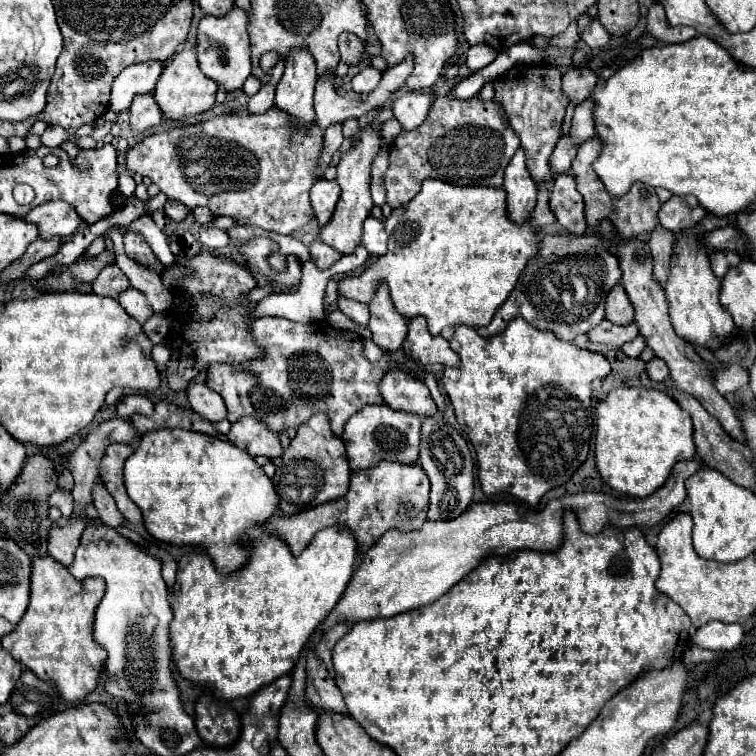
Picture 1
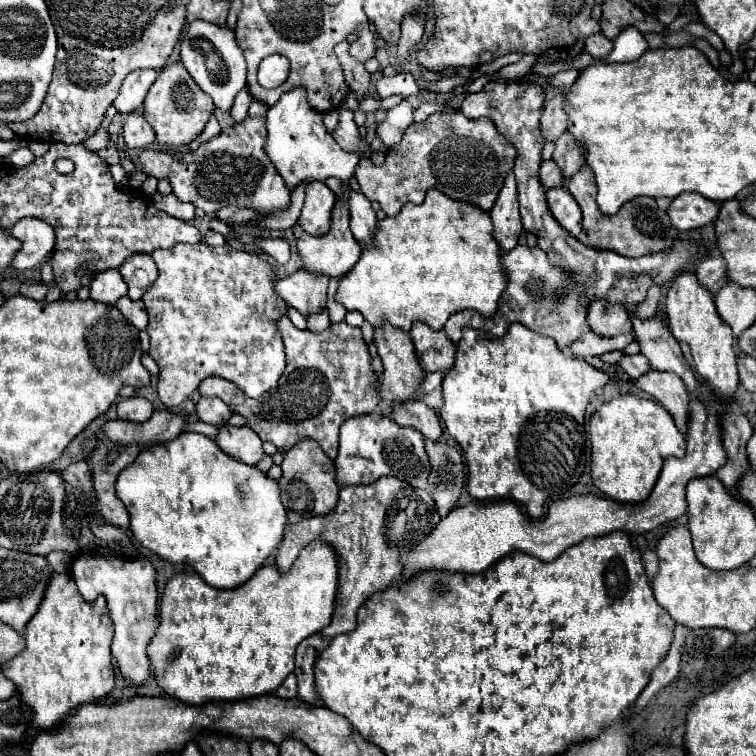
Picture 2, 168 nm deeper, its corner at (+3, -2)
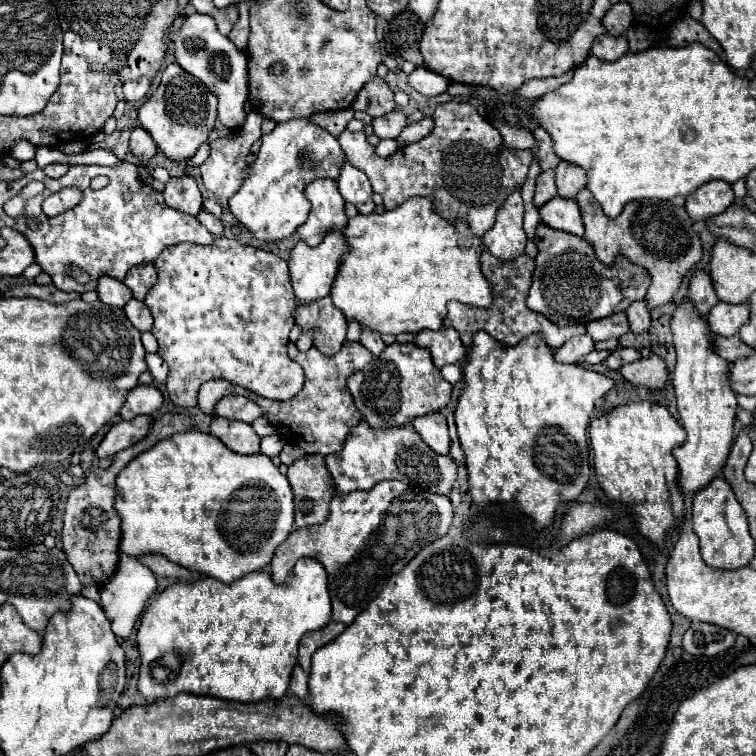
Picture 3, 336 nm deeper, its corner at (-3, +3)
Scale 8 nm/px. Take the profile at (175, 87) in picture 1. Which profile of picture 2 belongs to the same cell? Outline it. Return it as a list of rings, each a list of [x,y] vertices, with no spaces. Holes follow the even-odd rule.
[[[180,61],[166,65],[158,73],[156,83],[150,87],[144,99],[144,119],[152,125],[156,139],[162,147],[180,147],[194,141],[204,131],[212,111],[214,103],[210,95],[206,95],[202,89],[196,87],[194,79],[190,79]]]

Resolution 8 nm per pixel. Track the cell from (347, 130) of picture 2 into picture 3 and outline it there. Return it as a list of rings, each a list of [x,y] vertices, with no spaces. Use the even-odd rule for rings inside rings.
[[[444,102],[434,112],[434,128],[428,136],[402,146],[392,156],[382,158],[368,142],[366,132],[344,130],[338,136],[340,146],[352,166],[366,172],[372,190],[382,194],[384,206],[398,208],[412,196],[434,196],[434,208],[454,222],[462,218],[476,236],[482,236],[496,218],[496,210],[506,196],[526,180],[528,166],[534,160],[530,150],[502,146],[502,134],[466,102]]]

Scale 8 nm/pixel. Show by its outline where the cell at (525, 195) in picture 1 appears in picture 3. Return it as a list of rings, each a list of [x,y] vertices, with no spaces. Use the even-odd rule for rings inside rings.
[[[514,190],[500,206],[494,226],[482,236],[484,246],[496,258],[514,260],[524,252],[528,238],[522,228],[522,216],[524,216],[524,202],[520,190]]]

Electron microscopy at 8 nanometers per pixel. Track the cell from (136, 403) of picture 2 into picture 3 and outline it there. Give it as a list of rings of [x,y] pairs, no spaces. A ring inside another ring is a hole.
[[[138,384],[136,388],[132,388],[126,396],[126,402],[120,410],[120,416],[124,420],[132,420],[140,414],[154,414],[160,406],[162,406],[162,394],[158,392],[158,388],[150,386],[142,386]]]

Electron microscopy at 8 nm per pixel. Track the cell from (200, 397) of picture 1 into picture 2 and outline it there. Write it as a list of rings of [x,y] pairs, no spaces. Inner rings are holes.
[[[200,397],[196,411],[200,421],[210,425],[224,425],[234,415],[234,411],[222,399],[216,397]]]

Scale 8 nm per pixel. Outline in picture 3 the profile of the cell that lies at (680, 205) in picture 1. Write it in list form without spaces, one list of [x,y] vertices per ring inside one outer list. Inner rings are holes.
[[[712,180],[686,198],[686,210],[694,222],[718,216],[732,204],[734,204],[732,186],[722,180]]]

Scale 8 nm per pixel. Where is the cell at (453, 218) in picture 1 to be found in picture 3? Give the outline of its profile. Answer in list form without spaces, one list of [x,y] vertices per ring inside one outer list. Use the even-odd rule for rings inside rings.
[[[410,198],[402,206],[386,210],[384,214],[360,214],[348,222],[344,236],[350,252],[342,260],[338,276],[332,284],[332,302],[344,312],[346,318],[354,318],[362,326],[368,326],[380,334],[396,336],[404,332],[418,334],[424,328],[440,330],[448,314],[446,304],[450,300],[488,308],[496,298],[494,286],[482,274],[482,240],[468,230],[468,222],[448,222],[442,218],[432,206],[432,198]]]

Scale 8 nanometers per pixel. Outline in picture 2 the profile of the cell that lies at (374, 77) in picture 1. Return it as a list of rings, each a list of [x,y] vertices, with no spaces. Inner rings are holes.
[[[398,73],[394,77],[382,77],[376,81],[376,89],[380,93],[380,97],[390,97],[390,95],[400,95],[400,97],[410,97],[414,93],[418,93],[418,85],[414,81],[412,73]]]

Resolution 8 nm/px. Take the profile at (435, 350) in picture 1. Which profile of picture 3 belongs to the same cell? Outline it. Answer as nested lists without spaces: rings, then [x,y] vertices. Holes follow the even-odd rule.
[[[440,328],[440,330],[422,330],[416,336],[416,344],[422,348],[428,348],[434,360],[436,368],[442,368],[446,364],[456,364],[464,360],[466,348],[460,342],[460,336],[454,328]]]

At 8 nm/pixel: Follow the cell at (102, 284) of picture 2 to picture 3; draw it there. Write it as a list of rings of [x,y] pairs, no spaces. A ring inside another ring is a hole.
[[[104,276],[98,280],[96,292],[100,302],[108,306],[118,306],[118,308],[124,308],[126,302],[132,298],[132,292],[128,292],[128,286],[124,286],[122,280],[116,280],[110,276]]]

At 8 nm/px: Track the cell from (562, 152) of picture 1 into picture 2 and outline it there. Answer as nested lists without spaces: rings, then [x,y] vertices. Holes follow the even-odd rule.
[[[550,159],[550,161],[544,161],[544,163],[540,165],[538,177],[540,177],[540,181],[542,181],[542,185],[544,185],[546,189],[562,187],[562,185],[564,185],[564,183],[562,183],[562,177],[558,175],[558,167],[554,167],[554,161],[552,161],[552,159]]]

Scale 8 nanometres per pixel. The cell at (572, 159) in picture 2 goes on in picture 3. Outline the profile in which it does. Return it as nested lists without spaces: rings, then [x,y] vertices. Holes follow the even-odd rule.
[[[560,162],[556,166],[556,186],[558,186],[558,196],[562,198],[576,198],[578,190],[584,188],[588,182],[584,170],[580,166],[572,166],[570,162]]]

